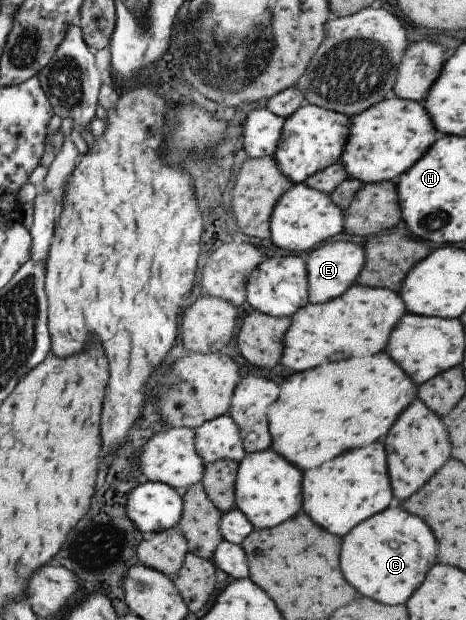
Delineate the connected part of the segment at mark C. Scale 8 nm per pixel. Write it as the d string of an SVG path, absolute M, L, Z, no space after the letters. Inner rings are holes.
M396 503L355 525L341 539L338 568L358 596L383 602L404 604L421 584L435 562L435 538L431 530Z

